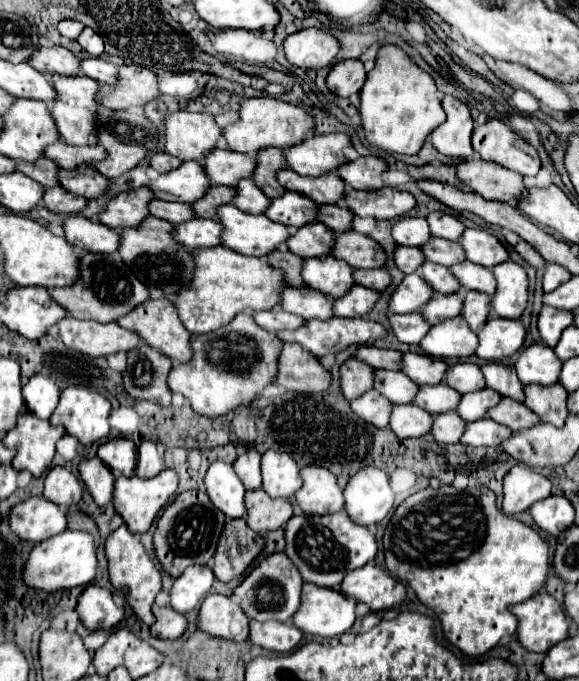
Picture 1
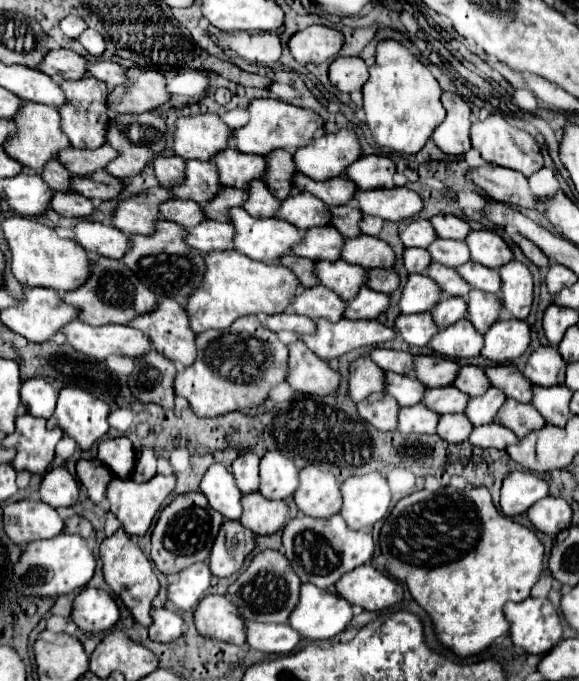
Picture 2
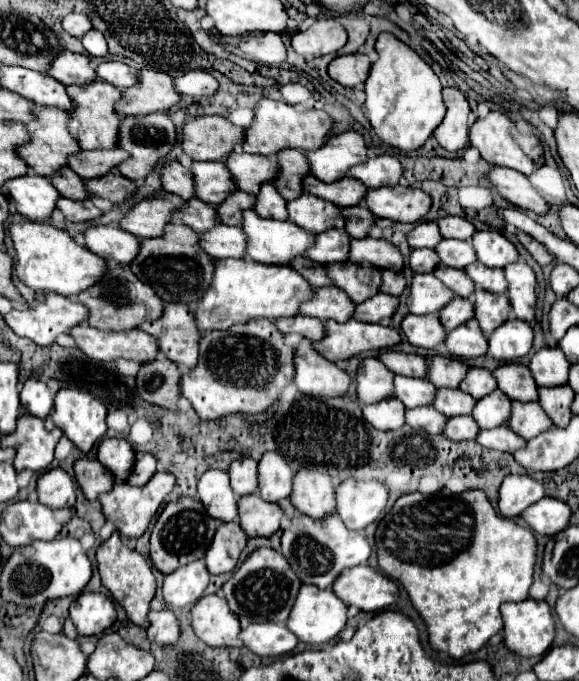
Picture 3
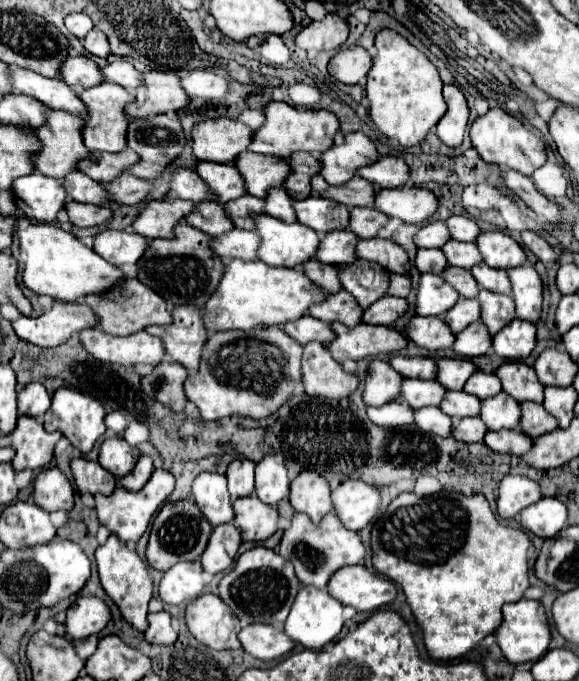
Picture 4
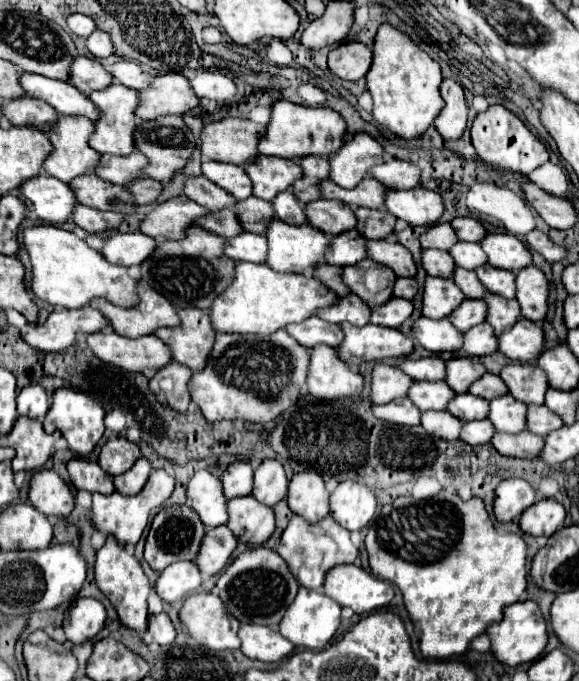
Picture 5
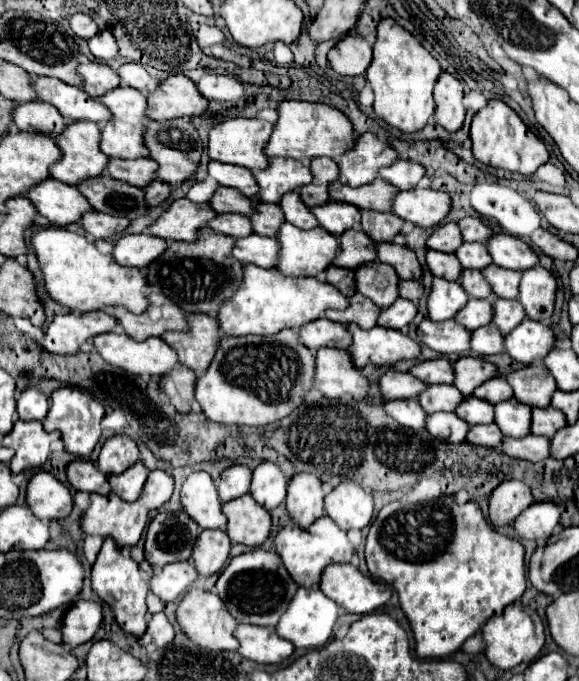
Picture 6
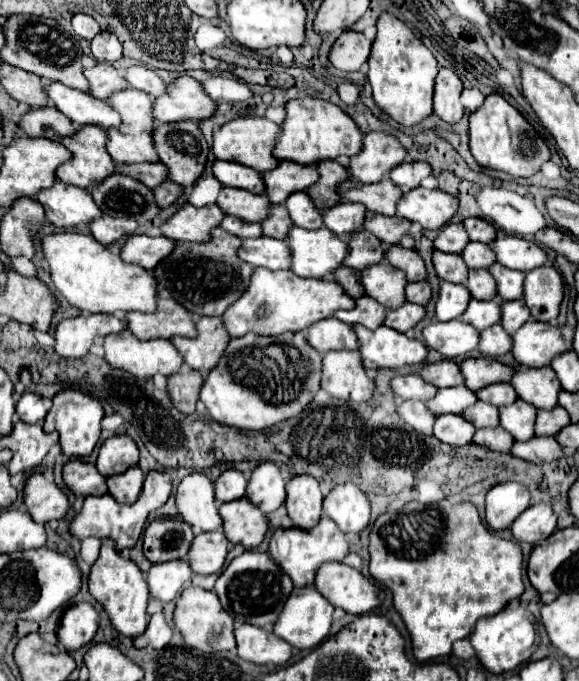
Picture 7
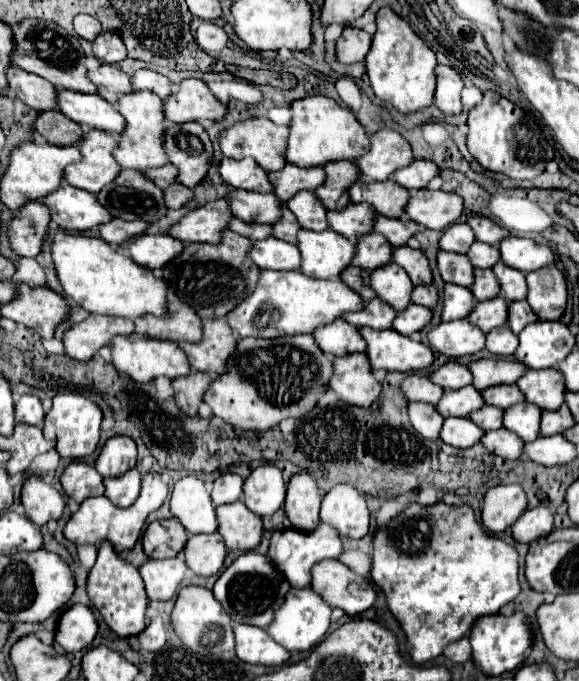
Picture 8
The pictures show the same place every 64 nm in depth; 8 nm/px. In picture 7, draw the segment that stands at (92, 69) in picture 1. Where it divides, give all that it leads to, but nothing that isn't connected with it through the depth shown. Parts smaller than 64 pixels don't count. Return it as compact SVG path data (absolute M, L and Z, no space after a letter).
M146 66L128 68L126 80L128 80L128 86L142 90L142 92L148 92L154 98L158 98L166 92L166 82L152 68L146 68Z

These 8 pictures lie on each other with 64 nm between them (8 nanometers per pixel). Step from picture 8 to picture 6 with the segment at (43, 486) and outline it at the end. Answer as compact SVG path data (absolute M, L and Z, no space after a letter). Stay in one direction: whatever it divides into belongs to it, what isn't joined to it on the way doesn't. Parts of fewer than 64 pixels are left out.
M36 472L30 478L26 502L40 520L62 520L72 512L70 490L50 472Z

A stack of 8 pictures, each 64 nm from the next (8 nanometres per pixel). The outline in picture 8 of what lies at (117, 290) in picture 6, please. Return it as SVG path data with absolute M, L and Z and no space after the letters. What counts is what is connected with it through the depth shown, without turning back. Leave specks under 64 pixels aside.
M58 236L52 244L52 258L64 292L90 314L122 316L130 320L138 320L146 314L162 318L168 314L168 284L162 278L156 278L150 268L130 260L128 254L114 250L102 238Z

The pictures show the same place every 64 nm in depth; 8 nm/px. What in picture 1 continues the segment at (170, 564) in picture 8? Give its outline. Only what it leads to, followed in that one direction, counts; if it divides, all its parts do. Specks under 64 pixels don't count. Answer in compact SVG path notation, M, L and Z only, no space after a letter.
M196 564L188 566L182 576L178 576L170 590L172 608L176 612L190 612L202 604L202 600L208 596L210 586L214 582L214 574L208 566Z

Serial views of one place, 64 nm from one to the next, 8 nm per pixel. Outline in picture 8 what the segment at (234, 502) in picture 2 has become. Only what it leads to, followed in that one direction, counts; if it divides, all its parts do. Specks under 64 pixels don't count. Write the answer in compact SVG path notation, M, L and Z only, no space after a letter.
M184 476L174 484L170 512L190 534L216 532L216 506L198 476Z

